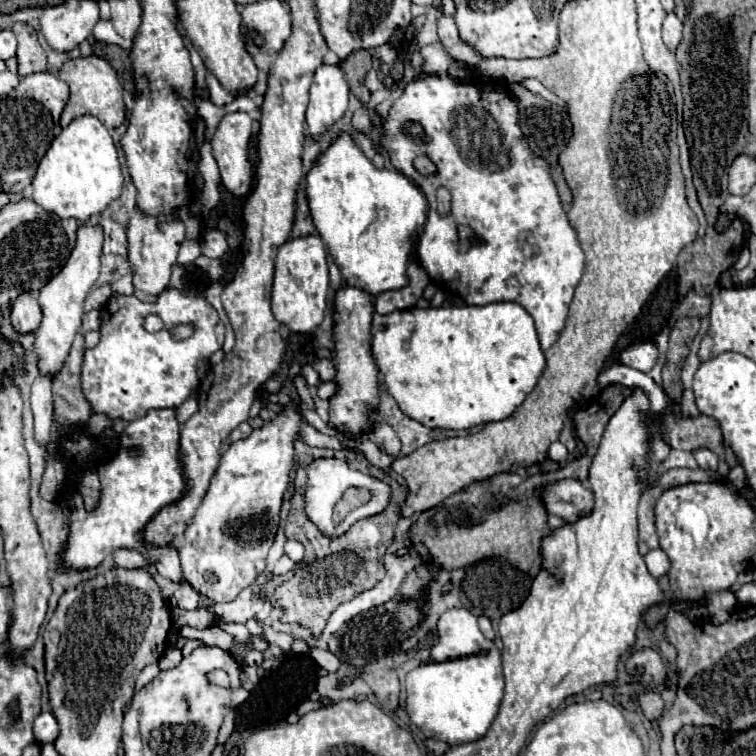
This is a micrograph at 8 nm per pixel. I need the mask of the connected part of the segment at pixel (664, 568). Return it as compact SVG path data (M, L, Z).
M661 548L647 552L645 564L647 564L647 570L651 572L651 576L657 580L669 574L669 556L665 556L665 552Z

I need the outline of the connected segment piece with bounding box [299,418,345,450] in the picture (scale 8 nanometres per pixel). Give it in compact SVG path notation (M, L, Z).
M301 418L301 424L299 424L299 438L301 438L305 444L317 446L317 448L331 448L331 450L345 448L335 436L327 436L327 434L315 430L305 418Z

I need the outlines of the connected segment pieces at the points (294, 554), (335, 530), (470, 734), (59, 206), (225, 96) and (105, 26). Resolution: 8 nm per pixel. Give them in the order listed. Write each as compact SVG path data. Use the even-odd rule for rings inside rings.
M287 540L283 550L285 550L285 554L287 554L293 562L301 562L301 558L303 558L303 546L301 546L299 542L295 542L295 540Z
M317 458L317 460L313 460L313 462L307 466L305 514L307 514L307 518L321 530L321 534L325 534L327 538L339 538L339 536L343 536L343 534L351 528L351 524L355 524L357 520L369 518L369 516L375 516L375 514L383 512L383 510L387 508L389 500L391 500L391 488L389 488L389 484L377 480L375 476L369 476L369 474L363 474L363 472L359 472L359 470L349 468L345 460L339 460L339 458ZM351 486L355 486L355 488L367 488L367 490L371 490L373 496L371 496L371 500L369 500L367 504L363 504L363 506L351 510L351 512L345 516L345 520L343 520L339 526L335 526L333 520L331 520L333 510L335 510L337 502L343 498L343 494L347 492L347 488L351 488Z
M499 650L421 664L407 674L405 688L407 714L427 738L447 742L449 746L479 740L491 726L503 698L505 680Z
M79 116L61 130L41 158L33 180L33 200L59 218L77 218L85 222L117 200L121 188L123 174L117 148L107 128L95 116Z
M213 74L207 76L207 84L209 84L209 98L211 98L211 102L213 102L215 106L221 108L221 106L233 102L233 96L221 88L221 84L217 82L217 78L215 78Z
M99 20L99 22L95 24L95 28L93 28L93 36L95 36L95 40L107 42L107 44L119 44L119 46L125 48L125 50L129 50L131 44L133 44L131 40L125 40L125 38L121 38L121 36L115 32L111 20Z

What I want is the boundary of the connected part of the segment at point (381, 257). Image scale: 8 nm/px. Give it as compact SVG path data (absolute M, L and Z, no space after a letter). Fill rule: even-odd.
M341 132L317 158L305 182L313 224L345 282L373 296L403 288L409 252L427 218L423 192L397 170L377 170L347 132Z

